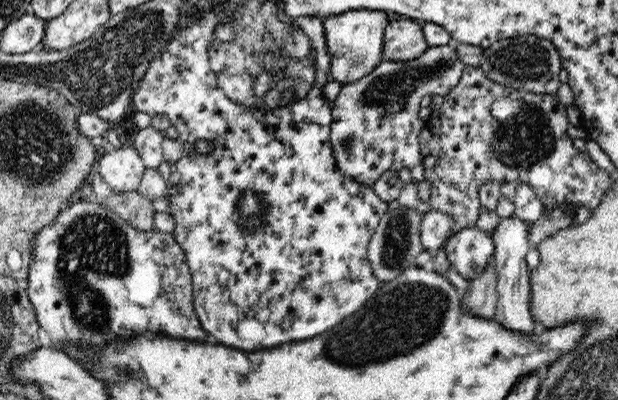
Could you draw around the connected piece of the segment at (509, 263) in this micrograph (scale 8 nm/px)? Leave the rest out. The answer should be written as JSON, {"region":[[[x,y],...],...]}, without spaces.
{"region":[[[512,213],[508,217],[498,217],[498,227],[492,231],[486,231],[492,238],[495,249],[496,267],[498,269],[498,279],[496,291],[498,294],[498,305],[496,305],[496,321],[510,331],[524,331],[524,333],[536,333],[536,325],[530,315],[530,267],[526,262],[526,254],[531,246],[529,245],[530,230],[535,221],[526,221],[523,217]]]}

